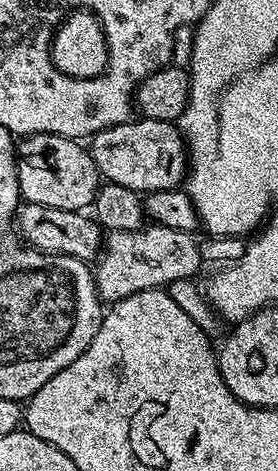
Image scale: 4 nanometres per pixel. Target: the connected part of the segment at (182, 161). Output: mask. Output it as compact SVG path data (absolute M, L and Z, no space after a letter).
M148 117L132 119L120 125L102 129L90 138L89 152L99 169L100 178L106 179L113 185L134 189L140 195L182 186L185 181L185 174L189 169L189 145L178 124L169 121L154 121Z

